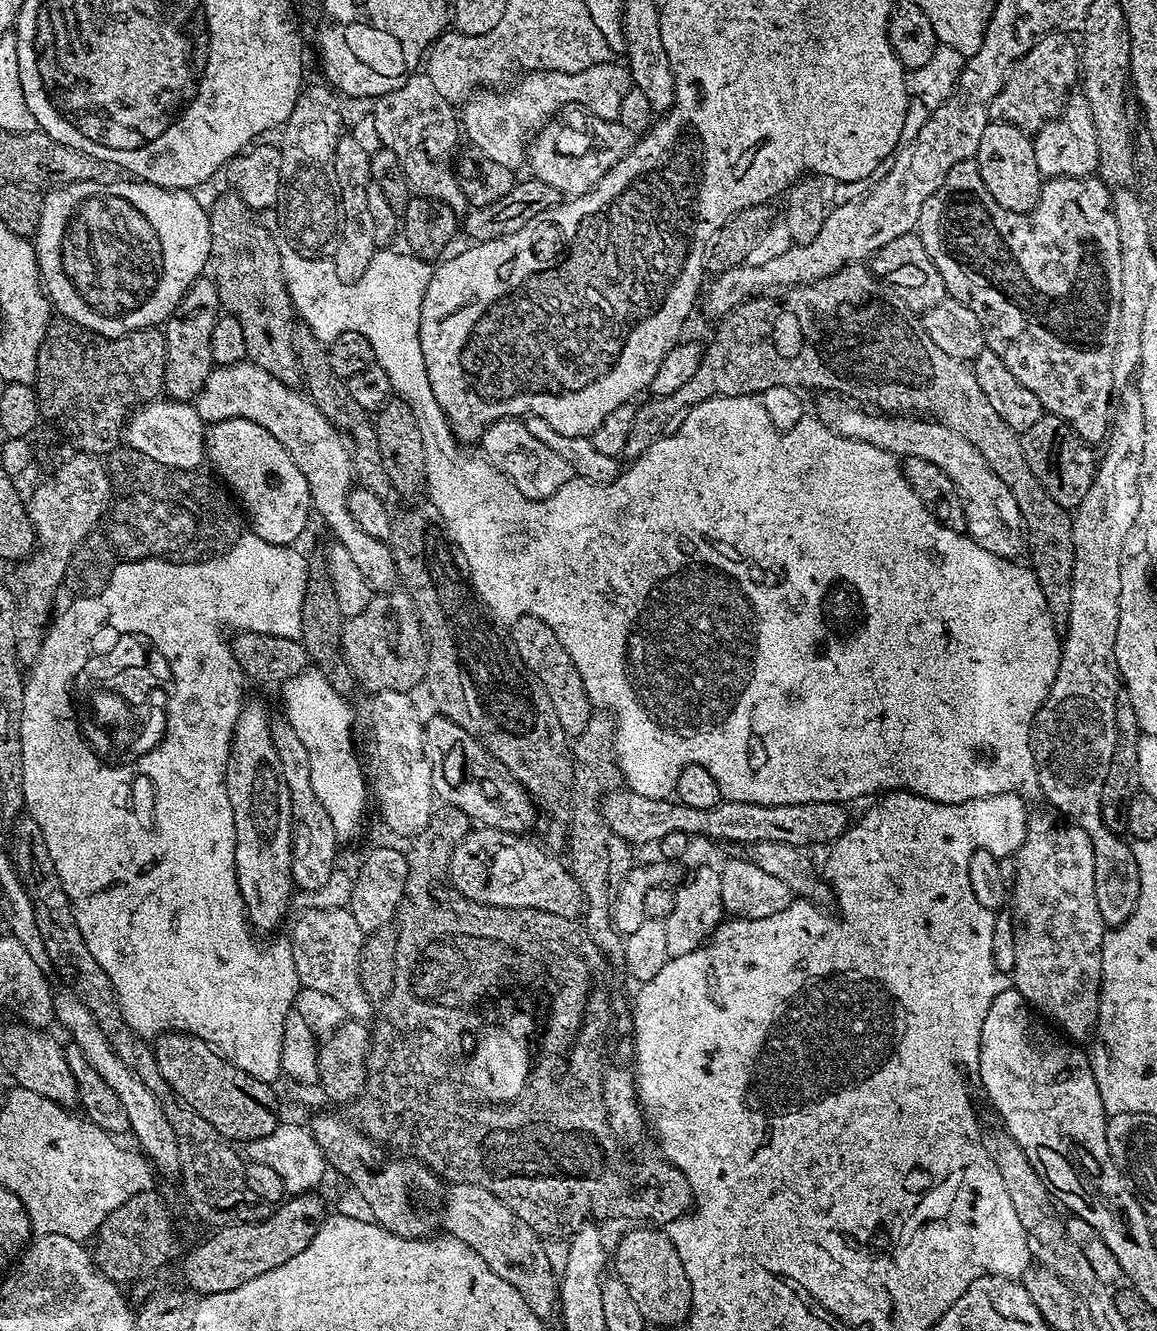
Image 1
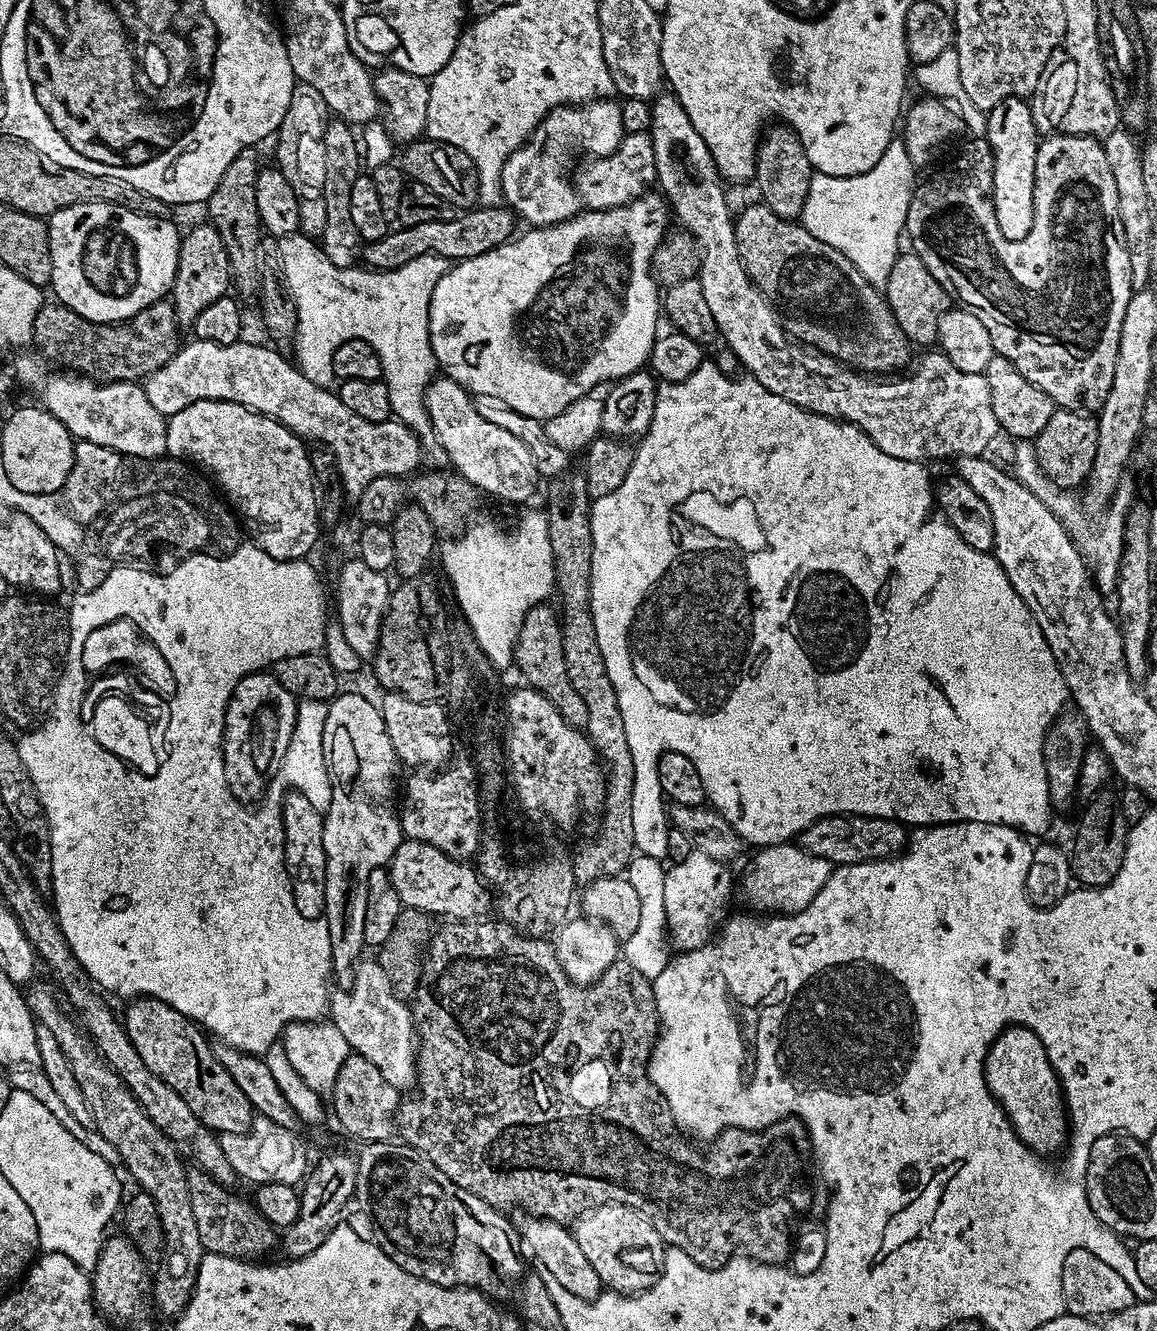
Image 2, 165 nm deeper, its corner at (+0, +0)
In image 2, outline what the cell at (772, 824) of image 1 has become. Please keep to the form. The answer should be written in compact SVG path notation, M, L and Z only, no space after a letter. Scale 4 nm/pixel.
M827 816L802 830L798 844L810 854L828 859L833 866L865 864L871 860L887 860L905 851L910 839L905 825L897 820L877 816Z

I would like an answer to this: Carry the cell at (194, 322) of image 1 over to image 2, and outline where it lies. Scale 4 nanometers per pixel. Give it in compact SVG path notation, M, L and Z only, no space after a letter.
M210 222L203 223L183 233L178 254L178 270L170 293L176 322L184 330L191 329L198 314L202 314L202 310L206 310L210 302L218 302L218 298L229 295L230 285L234 280L230 258L226 254L226 246L222 246L218 230Z

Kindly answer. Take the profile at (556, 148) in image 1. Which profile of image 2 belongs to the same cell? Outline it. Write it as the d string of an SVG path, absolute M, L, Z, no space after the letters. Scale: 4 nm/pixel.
M630 132L620 141L618 150L609 156L595 157L584 168L574 183L580 194L585 209L601 212L607 208L617 208L637 200L649 191L648 187L656 184L656 163L654 162L654 146L648 132Z

